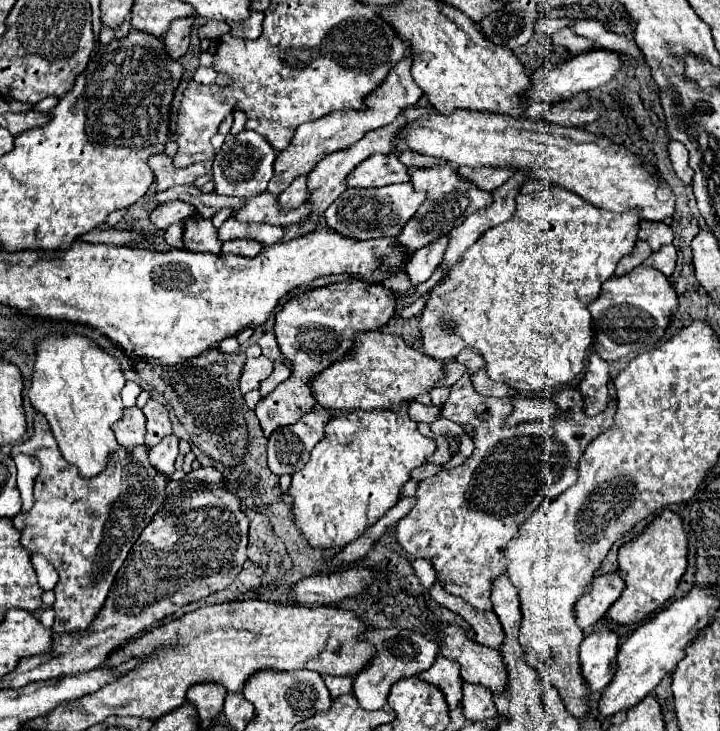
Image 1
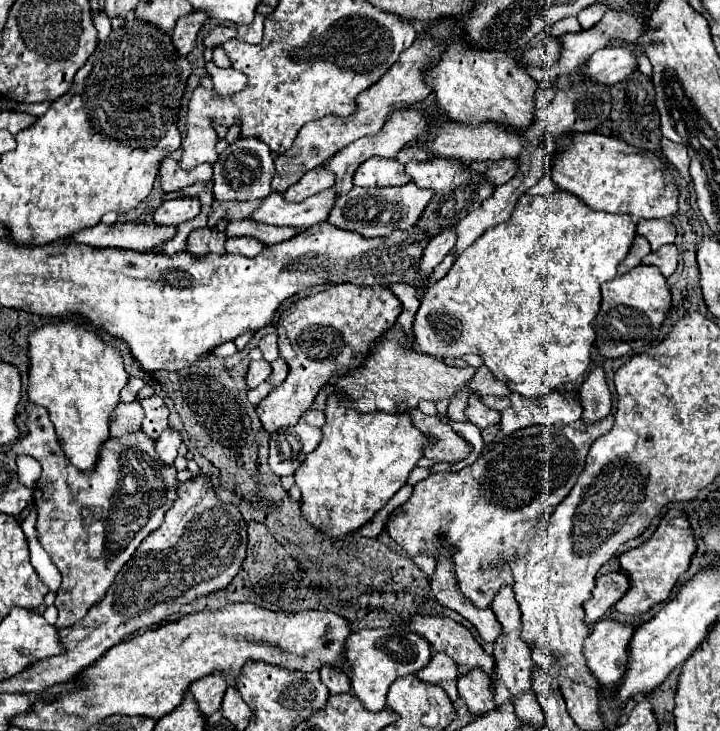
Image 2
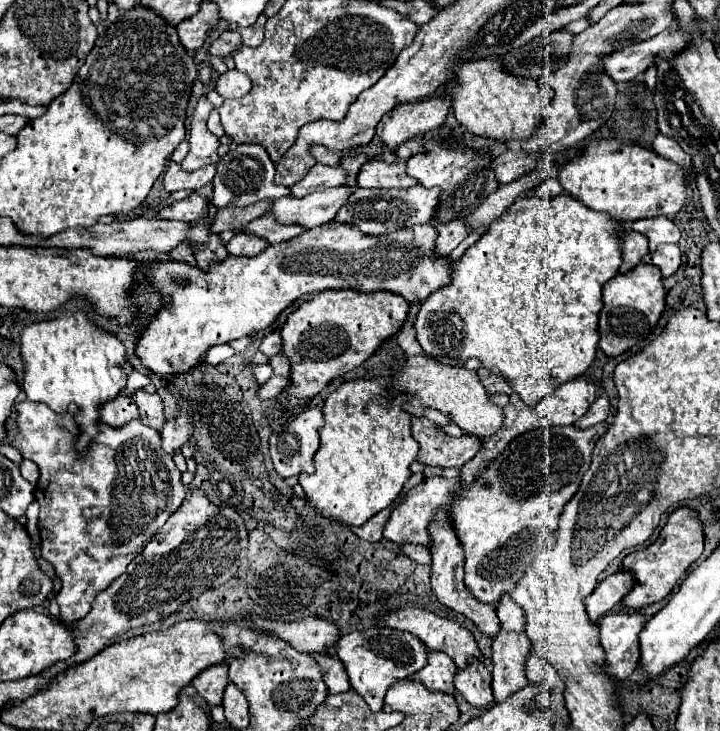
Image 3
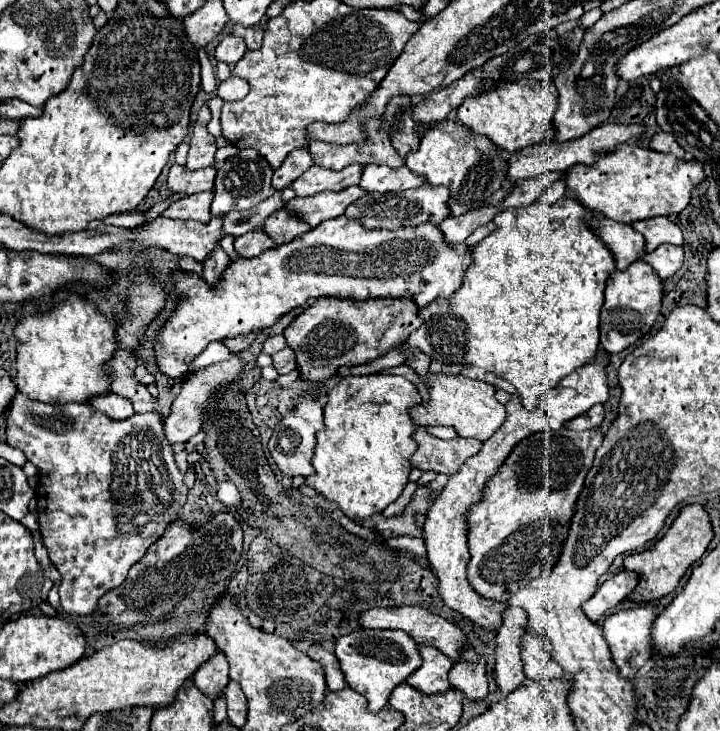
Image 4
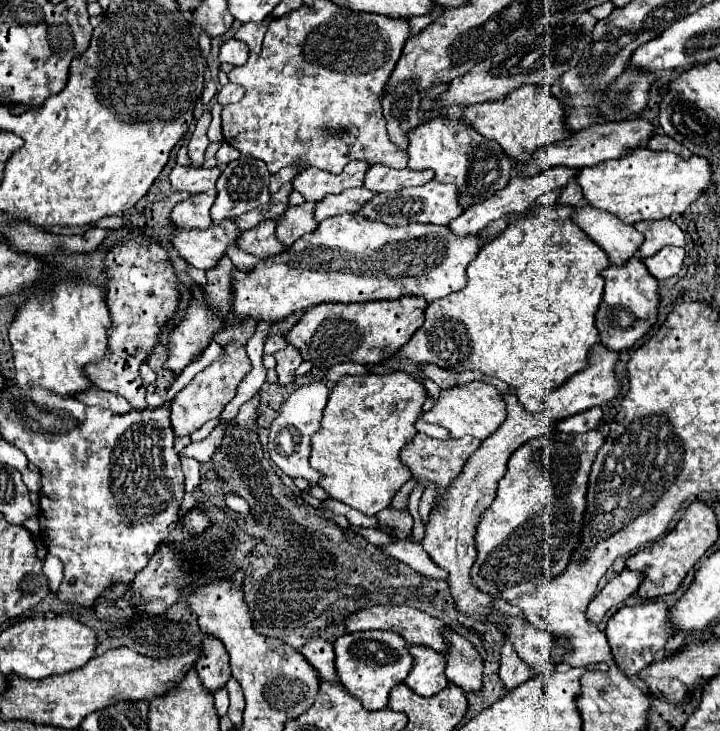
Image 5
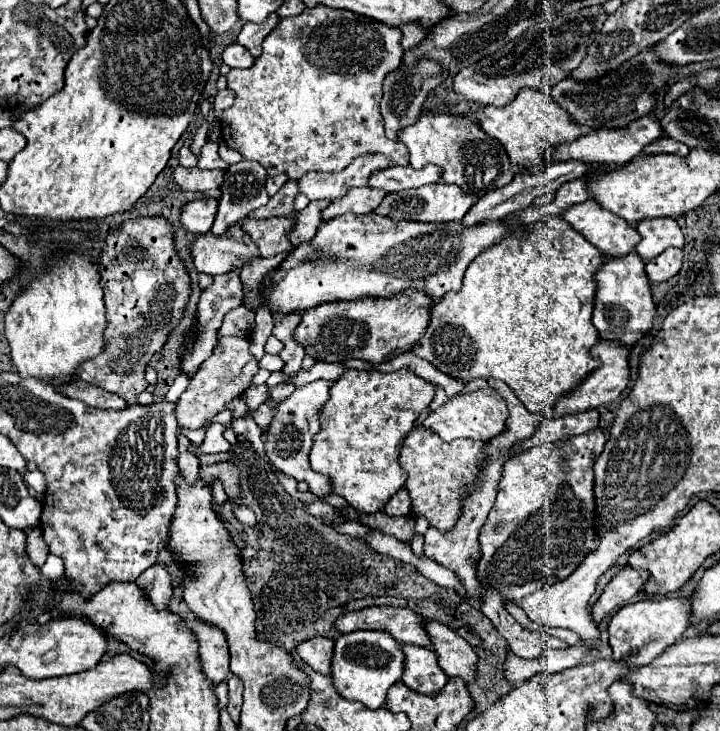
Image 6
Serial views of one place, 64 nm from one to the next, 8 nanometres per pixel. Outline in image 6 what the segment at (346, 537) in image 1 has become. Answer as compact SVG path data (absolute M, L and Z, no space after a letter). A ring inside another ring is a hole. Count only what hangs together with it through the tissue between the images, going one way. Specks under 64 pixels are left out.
M346 370L330 388L330 400L322 406L320 432L314 436L310 466L332 478L332 492L342 496L352 508L364 514L380 512L386 502L406 484L408 474L398 464L398 454L404 438L414 430L414 420L432 402L434 384L418 378L408 370L392 374Z

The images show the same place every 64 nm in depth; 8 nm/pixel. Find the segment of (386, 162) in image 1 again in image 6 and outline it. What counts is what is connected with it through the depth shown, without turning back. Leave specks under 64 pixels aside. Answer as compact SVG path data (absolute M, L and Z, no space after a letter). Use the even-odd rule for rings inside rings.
M388 166L380 172L374 172L368 180L368 186L382 188L386 192L400 192L406 188L420 188L424 184L436 184L440 182L440 168L438 166L426 166L422 170L414 170L412 166Z

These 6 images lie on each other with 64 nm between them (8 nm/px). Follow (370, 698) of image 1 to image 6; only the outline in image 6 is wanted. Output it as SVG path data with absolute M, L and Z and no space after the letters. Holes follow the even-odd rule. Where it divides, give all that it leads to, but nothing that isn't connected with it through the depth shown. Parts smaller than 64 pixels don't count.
M356 630L350 634L342 634L334 644L332 658L332 680L336 690L348 698L362 702L366 708L376 710L386 704L388 688L400 682L404 674L404 652L400 642L388 632L376 630Z

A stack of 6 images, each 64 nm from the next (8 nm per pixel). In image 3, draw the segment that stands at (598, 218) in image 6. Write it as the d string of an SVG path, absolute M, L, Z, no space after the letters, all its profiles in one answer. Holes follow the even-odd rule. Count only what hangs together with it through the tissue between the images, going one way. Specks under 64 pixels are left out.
M628 230L626 236L624 236L624 242L622 242L622 266L620 266L620 274L632 270L634 266L638 266L642 262L642 256L648 254L648 240L634 232L634 230Z

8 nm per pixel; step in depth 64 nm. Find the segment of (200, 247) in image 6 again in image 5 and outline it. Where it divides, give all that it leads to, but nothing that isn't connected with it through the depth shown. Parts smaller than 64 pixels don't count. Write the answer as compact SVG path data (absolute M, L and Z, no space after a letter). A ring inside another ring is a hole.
M224 220L224 224L212 224L206 230L172 226L168 242L188 264L208 270L216 266L218 260L226 254L228 244L236 244L238 236L240 232L234 222Z

